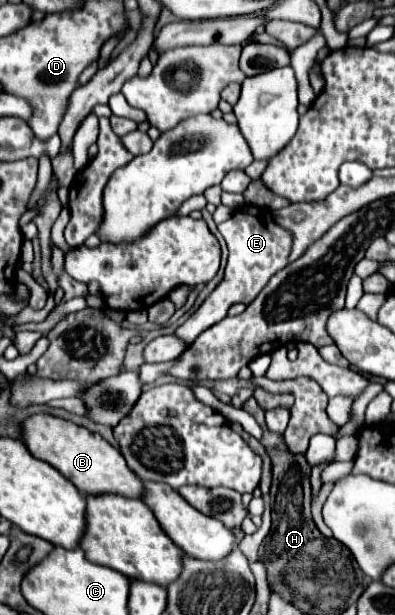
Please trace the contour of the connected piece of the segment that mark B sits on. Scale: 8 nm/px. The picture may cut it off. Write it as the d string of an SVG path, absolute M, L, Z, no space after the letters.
M34 414L22 424L20 440L26 444L32 456L60 470L82 494L122 494L128 498L142 496L142 482L128 468L124 456L100 434L88 432L84 426L50 414Z

